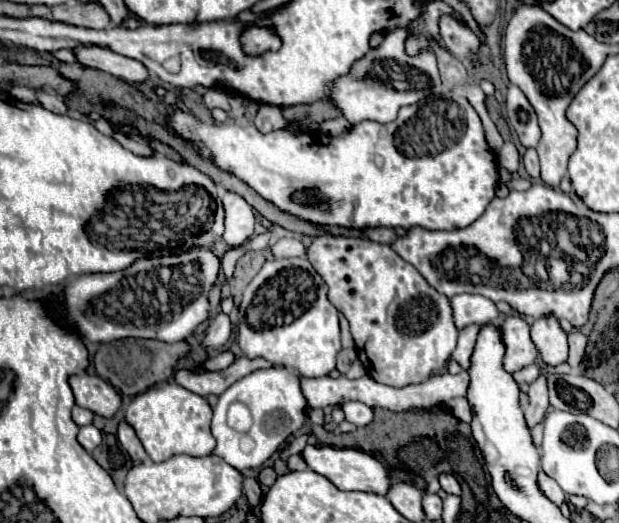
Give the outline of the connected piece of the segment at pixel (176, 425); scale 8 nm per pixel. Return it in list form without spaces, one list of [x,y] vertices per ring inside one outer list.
[[[157,384],[147,392],[135,396],[125,408],[125,420],[135,428],[145,452],[153,462],[169,460],[175,454],[209,456],[215,450],[211,436],[211,406],[199,394],[193,394],[177,384]]]

